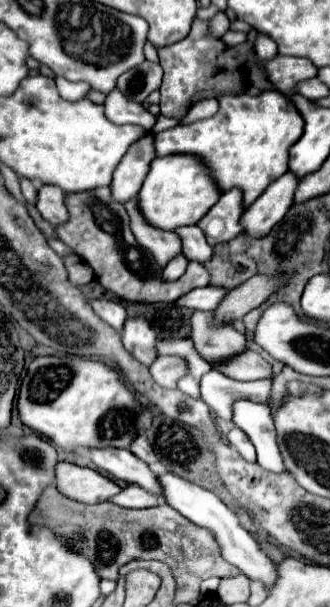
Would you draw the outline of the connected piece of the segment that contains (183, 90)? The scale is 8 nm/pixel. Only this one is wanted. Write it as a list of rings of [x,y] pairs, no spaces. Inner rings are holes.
[[[197,20],[193,22],[193,28],[187,38],[159,48],[159,62],[161,68],[165,70],[163,84],[161,84],[161,114],[163,116],[173,116],[173,118],[183,118],[189,110],[189,98],[195,92],[201,90],[233,90],[233,92],[245,92],[245,74],[241,72],[241,58],[249,60],[249,44],[239,44],[239,46],[227,46],[221,38],[209,36],[207,32],[207,22]],[[219,72],[227,72],[227,78],[215,78]]]

